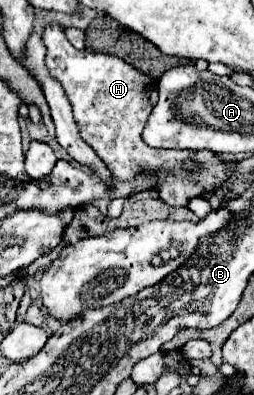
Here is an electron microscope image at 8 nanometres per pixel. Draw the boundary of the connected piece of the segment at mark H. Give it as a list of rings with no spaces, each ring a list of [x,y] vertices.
[[[47,23],[41,39],[47,47],[47,69],[51,69],[51,75],[61,83],[71,101],[79,135],[119,181],[131,179],[137,171],[155,171],[161,179],[161,199],[167,205],[183,207],[189,197],[203,195],[207,189],[219,187],[227,179],[227,163],[231,161],[217,159],[211,151],[153,149],[141,139],[147,117],[157,103],[155,79],[139,73],[119,57],[75,49],[59,23]]]

